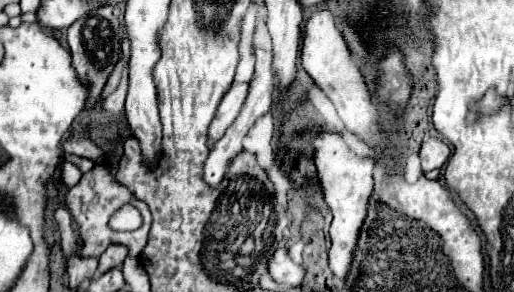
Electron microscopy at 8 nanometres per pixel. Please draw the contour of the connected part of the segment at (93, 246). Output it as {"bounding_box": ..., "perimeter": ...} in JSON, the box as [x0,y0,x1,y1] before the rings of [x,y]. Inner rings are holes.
{"bounding_box":[66,164,152,258],"perimeter":[[[98,164],[94,166],[90,172],[82,174],[80,182],[76,186],[72,186],[66,194],[66,206],[70,208],[76,224],[78,224],[78,232],[80,232],[80,238],[82,238],[82,248],[80,248],[80,254],[82,256],[100,256],[110,244],[124,244],[128,248],[128,254],[132,258],[138,258],[140,252],[144,250],[146,242],[148,242],[148,232],[150,232],[150,224],[152,224],[152,216],[150,216],[150,208],[140,202],[138,198],[132,196],[132,192],[128,192],[126,188],[116,188],[116,180],[110,176],[110,172]],[[124,204],[132,204],[136,206],[140,212],[142,212],[142,226],[134,232],[114,232],[110,230],[108,226],[108,220],[110,216],[120,210]]]}

